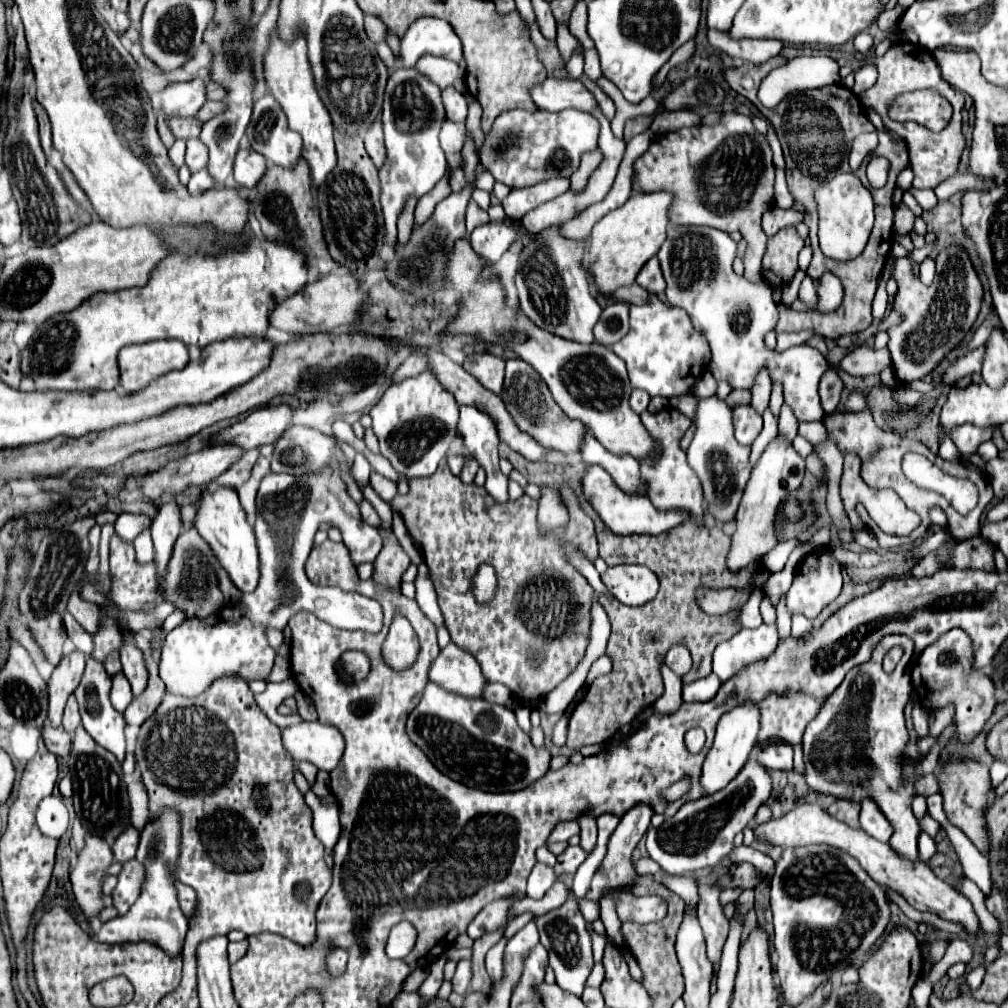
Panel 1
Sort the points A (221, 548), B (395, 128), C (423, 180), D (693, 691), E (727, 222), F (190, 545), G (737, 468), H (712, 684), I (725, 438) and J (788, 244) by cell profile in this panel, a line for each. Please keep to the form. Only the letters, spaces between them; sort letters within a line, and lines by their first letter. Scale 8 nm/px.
A
B C
D H
E
F
G I
J

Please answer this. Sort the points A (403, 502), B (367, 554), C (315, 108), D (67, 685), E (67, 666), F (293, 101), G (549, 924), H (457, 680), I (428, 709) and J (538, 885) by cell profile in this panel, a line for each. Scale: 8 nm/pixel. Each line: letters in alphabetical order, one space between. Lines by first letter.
A
B
C F
D E
G
H
I
J

